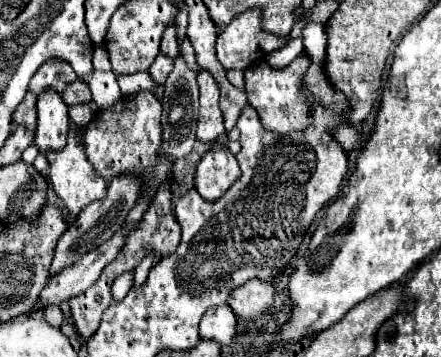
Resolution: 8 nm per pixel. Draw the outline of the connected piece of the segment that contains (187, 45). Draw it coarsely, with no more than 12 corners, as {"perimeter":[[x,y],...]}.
{"perimeter":[[188,37],[181,44],[182,57],[198,74],[199,67]]}

